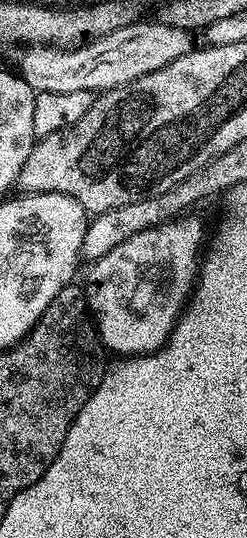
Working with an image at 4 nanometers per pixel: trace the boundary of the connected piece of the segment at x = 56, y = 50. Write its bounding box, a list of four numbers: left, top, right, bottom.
[19,21,191,93]

